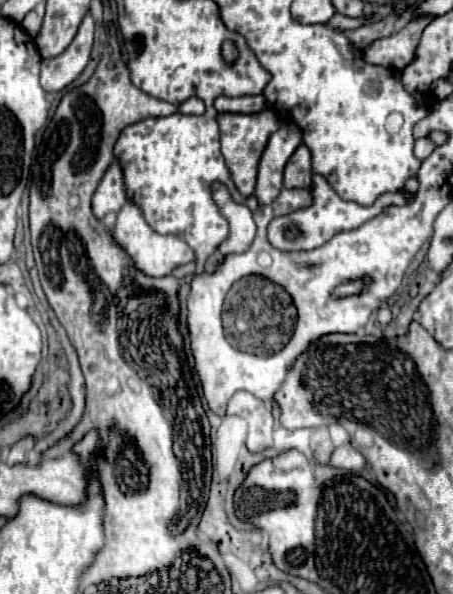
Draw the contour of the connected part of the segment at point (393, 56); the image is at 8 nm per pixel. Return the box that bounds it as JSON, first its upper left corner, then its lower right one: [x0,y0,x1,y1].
[363,17,433,71]

